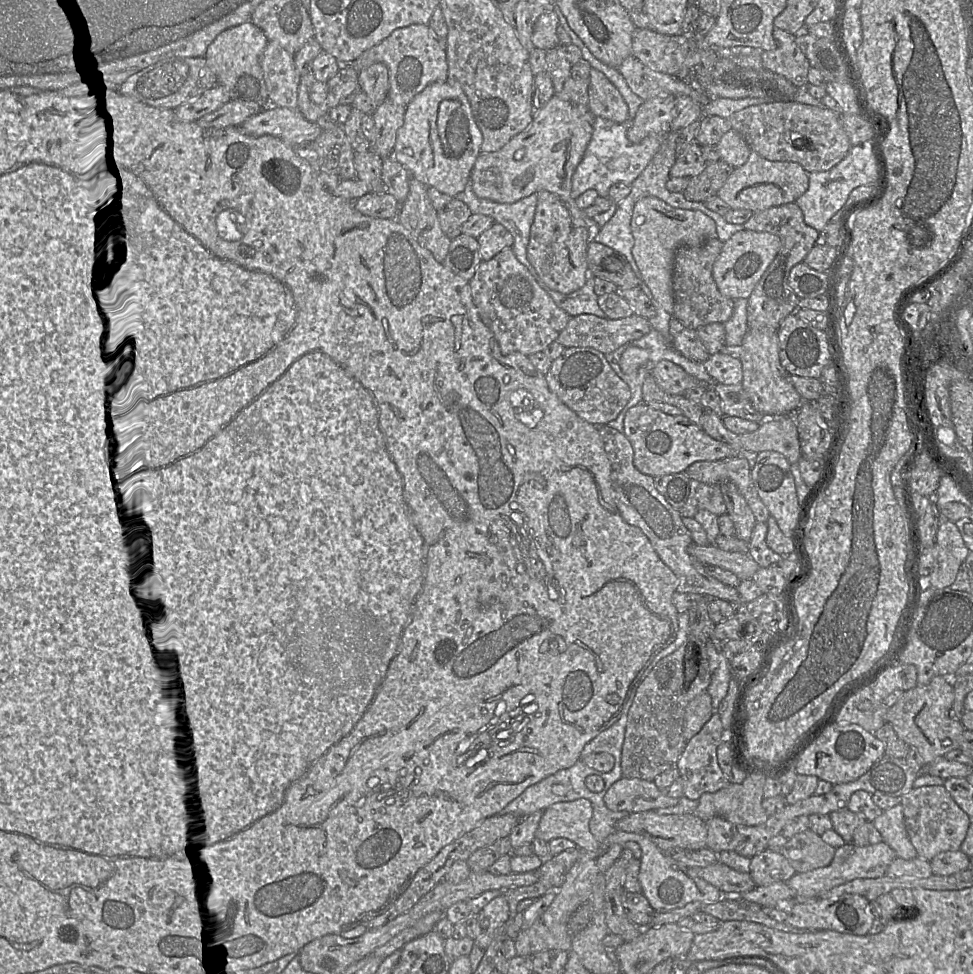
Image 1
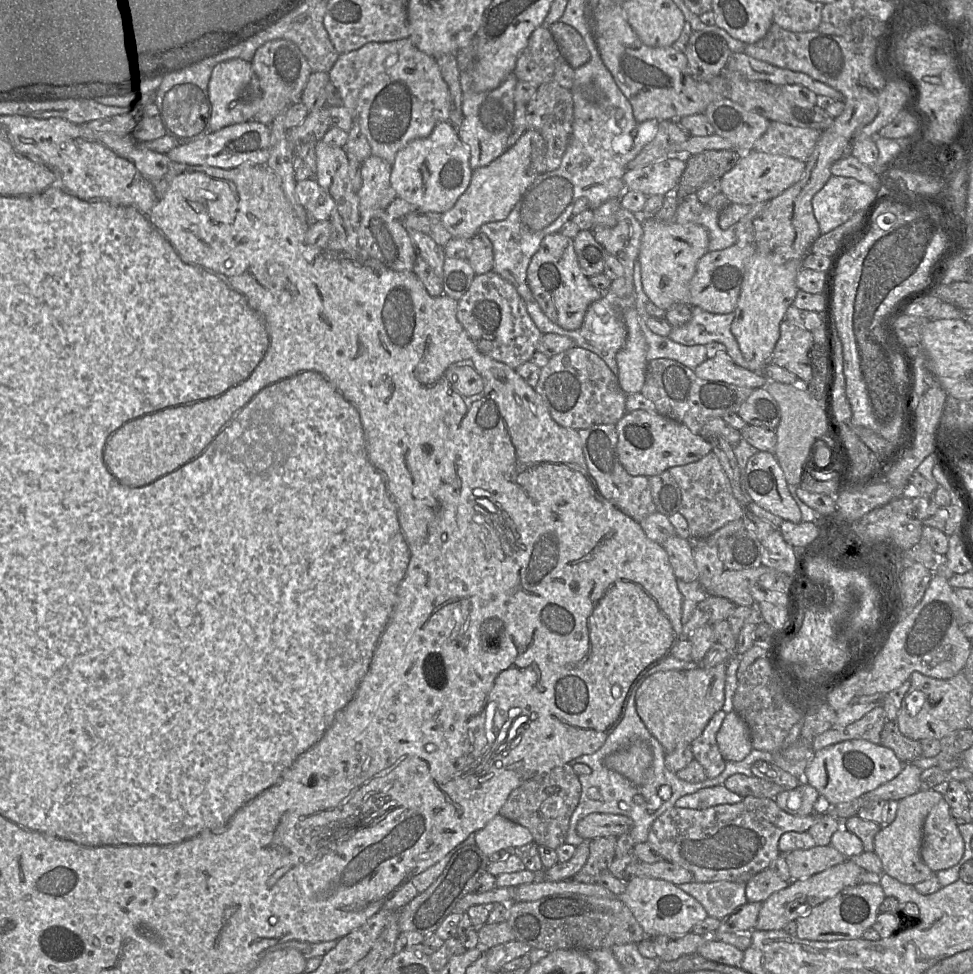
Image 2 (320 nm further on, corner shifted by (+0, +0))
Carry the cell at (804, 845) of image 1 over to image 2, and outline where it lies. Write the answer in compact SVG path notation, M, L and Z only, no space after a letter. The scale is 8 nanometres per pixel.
M831 844L814 846L806 850L794 850L784 854L791 880L808 878L830 867L844 862L847 858Z

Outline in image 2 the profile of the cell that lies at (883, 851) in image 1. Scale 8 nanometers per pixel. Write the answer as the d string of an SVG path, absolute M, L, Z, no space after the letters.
M851 859L830 867L808 878L791 880L790 884L771 894L761 906L755 929L762 931L781 930L791 922L808 913L813 907L837 895L843 889L859 882L859 876L864 870Z

